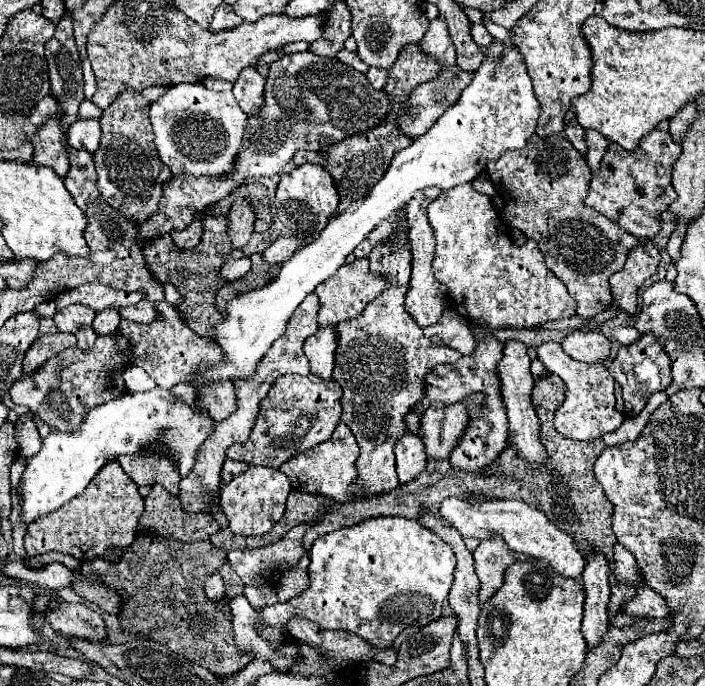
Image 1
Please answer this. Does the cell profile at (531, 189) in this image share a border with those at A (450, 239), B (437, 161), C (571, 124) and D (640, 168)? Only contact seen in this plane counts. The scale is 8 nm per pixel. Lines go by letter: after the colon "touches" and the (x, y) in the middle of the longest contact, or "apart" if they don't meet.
A: touches (555, 274)
B: touches (508, 149)
C: touches (572, 144)
D: touches (604, 214)

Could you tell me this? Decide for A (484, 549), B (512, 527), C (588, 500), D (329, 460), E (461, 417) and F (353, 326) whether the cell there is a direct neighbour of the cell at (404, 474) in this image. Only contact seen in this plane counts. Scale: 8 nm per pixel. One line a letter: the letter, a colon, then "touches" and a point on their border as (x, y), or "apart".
A: apart
B: apart
C: touches (413, 478)
D: apart
E: touches (423, 447)
F: touches (395, 456)

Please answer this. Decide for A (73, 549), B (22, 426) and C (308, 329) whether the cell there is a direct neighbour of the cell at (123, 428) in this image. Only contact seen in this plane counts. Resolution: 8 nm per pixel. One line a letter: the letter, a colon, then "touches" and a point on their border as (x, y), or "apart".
A: touches (73, 496)
B: touches (38, 451)
C: touches (196, 450)

